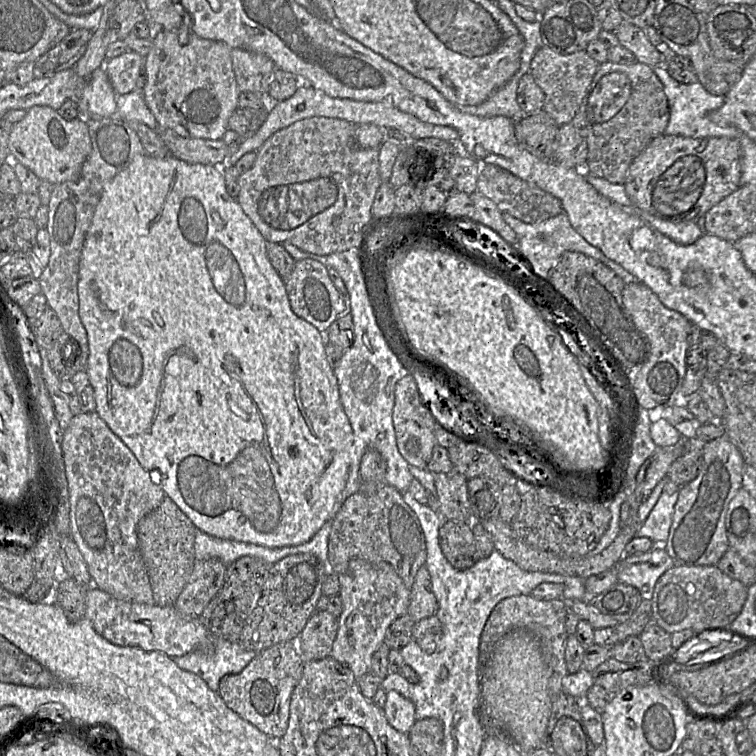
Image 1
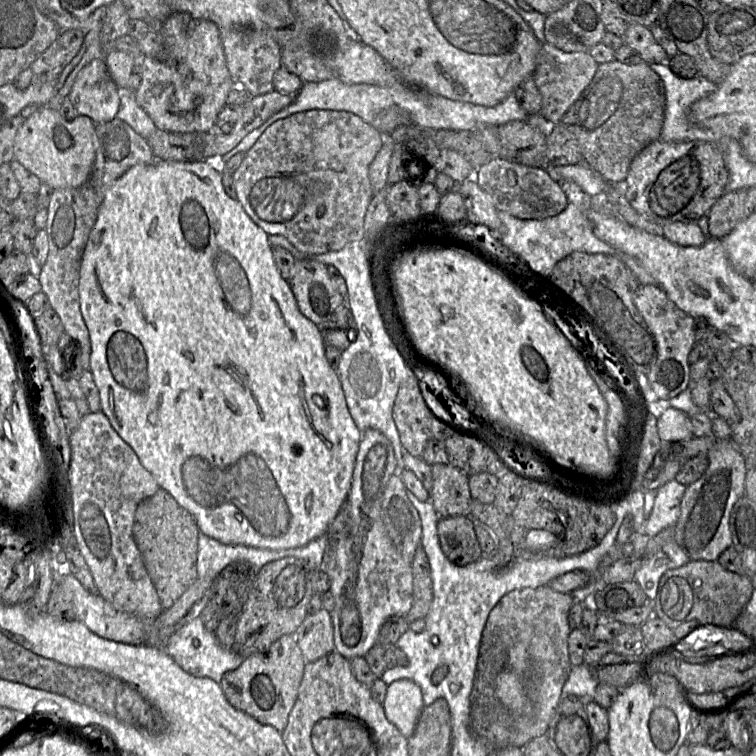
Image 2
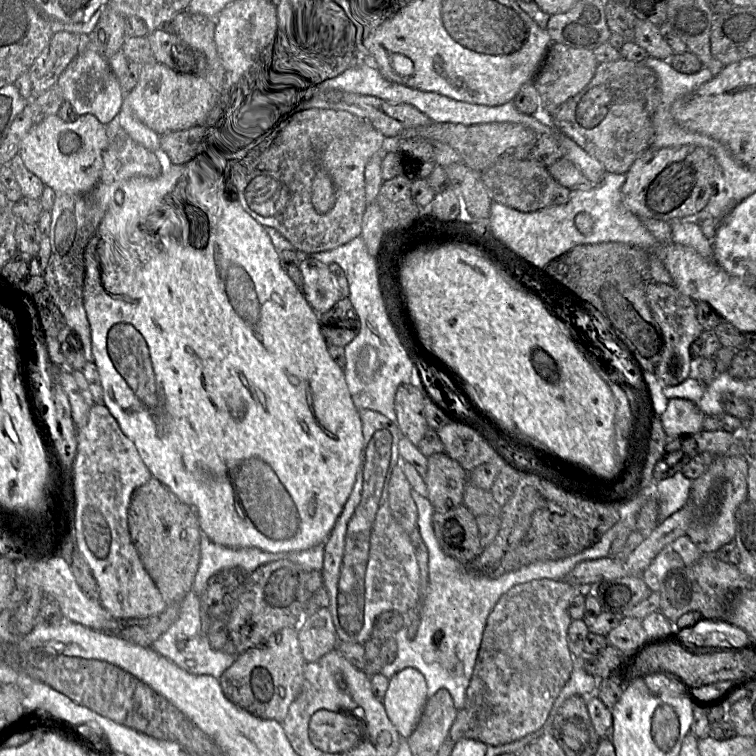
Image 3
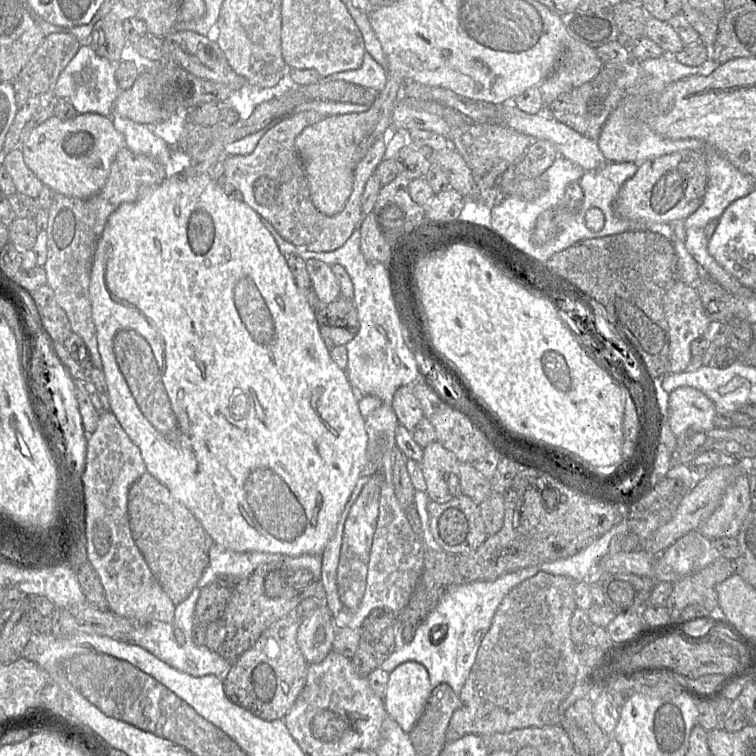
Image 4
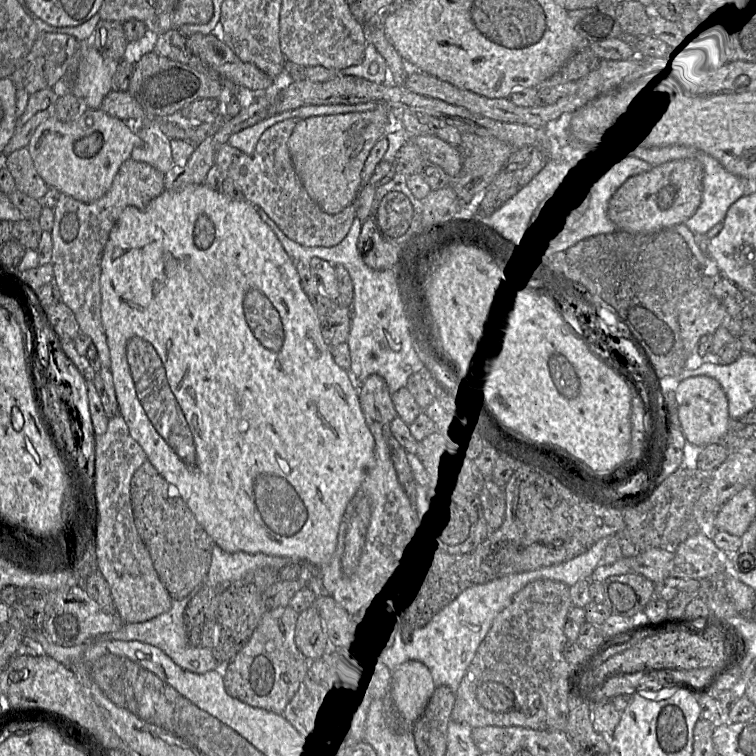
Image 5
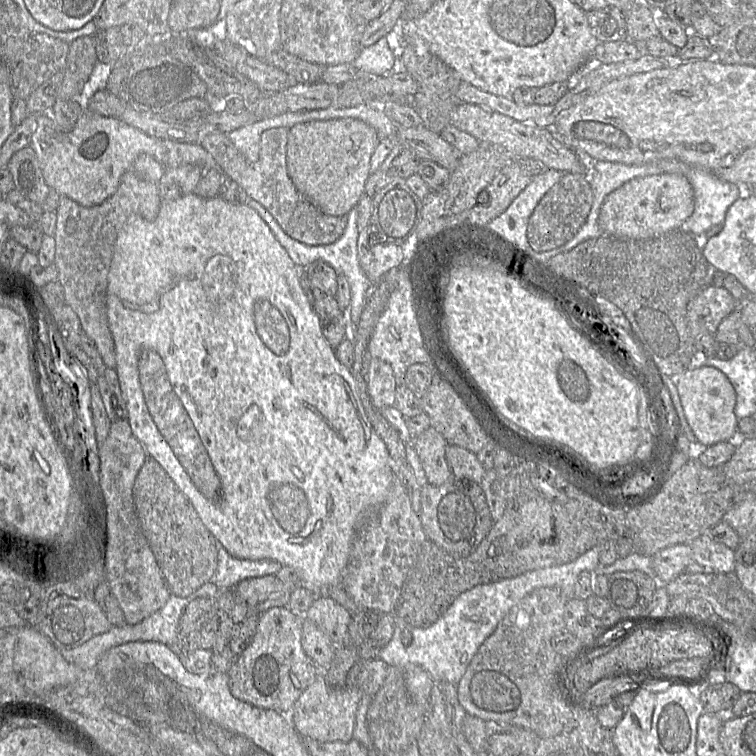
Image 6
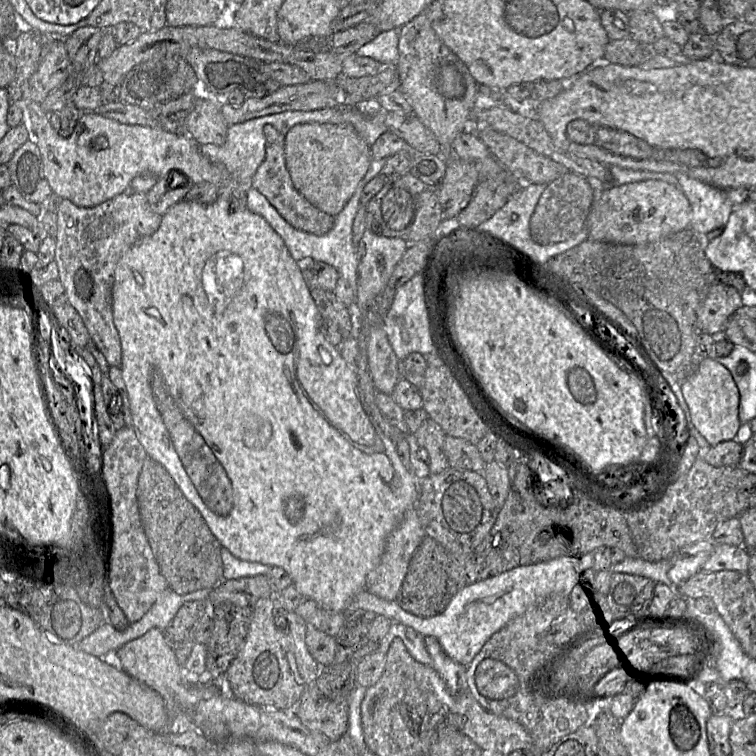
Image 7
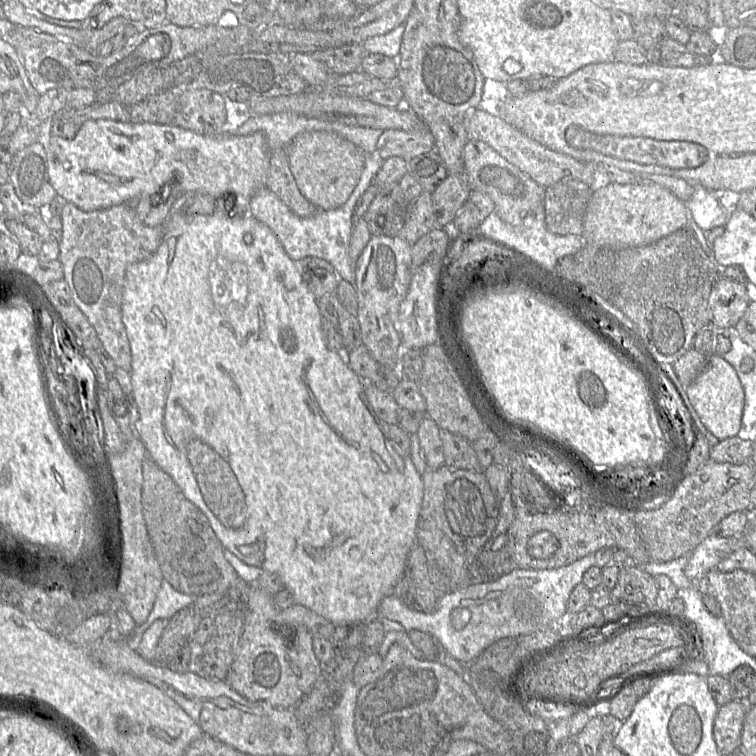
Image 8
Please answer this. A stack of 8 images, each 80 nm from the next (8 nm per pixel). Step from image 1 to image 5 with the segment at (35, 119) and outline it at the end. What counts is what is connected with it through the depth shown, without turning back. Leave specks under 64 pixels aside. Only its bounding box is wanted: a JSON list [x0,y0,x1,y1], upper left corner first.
[27,108,142,203]

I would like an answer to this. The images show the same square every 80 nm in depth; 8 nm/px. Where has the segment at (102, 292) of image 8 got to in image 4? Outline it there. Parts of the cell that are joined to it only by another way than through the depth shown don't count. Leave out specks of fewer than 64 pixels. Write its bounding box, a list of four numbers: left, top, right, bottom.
[43,147,166,369]

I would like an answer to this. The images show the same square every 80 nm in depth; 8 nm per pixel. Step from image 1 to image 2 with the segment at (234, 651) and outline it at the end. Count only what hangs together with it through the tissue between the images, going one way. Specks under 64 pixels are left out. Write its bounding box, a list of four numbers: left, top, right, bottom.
[162,617,244,683]

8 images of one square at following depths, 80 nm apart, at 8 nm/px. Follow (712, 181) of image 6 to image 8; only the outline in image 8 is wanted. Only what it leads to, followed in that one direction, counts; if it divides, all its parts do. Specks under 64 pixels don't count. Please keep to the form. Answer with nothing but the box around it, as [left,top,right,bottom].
[686,184,731,231]

